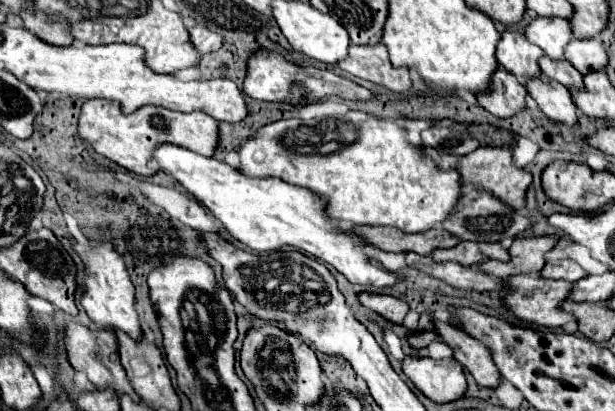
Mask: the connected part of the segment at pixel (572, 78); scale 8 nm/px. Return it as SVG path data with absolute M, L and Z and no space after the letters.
M547 55L539 59L545 77L565 85L567 89L583 89L583 75L569 61L551 61Z

